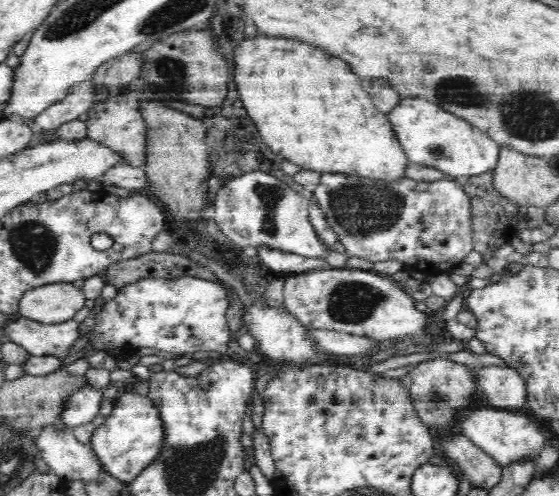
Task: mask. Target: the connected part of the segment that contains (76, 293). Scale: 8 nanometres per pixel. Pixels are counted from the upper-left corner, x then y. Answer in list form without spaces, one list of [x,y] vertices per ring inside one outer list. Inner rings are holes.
[[[55,282],[26,291],[21,298],[17,316],[41,323],[61,323],[73,319],[87,301],[84,291],[72,283]]]

